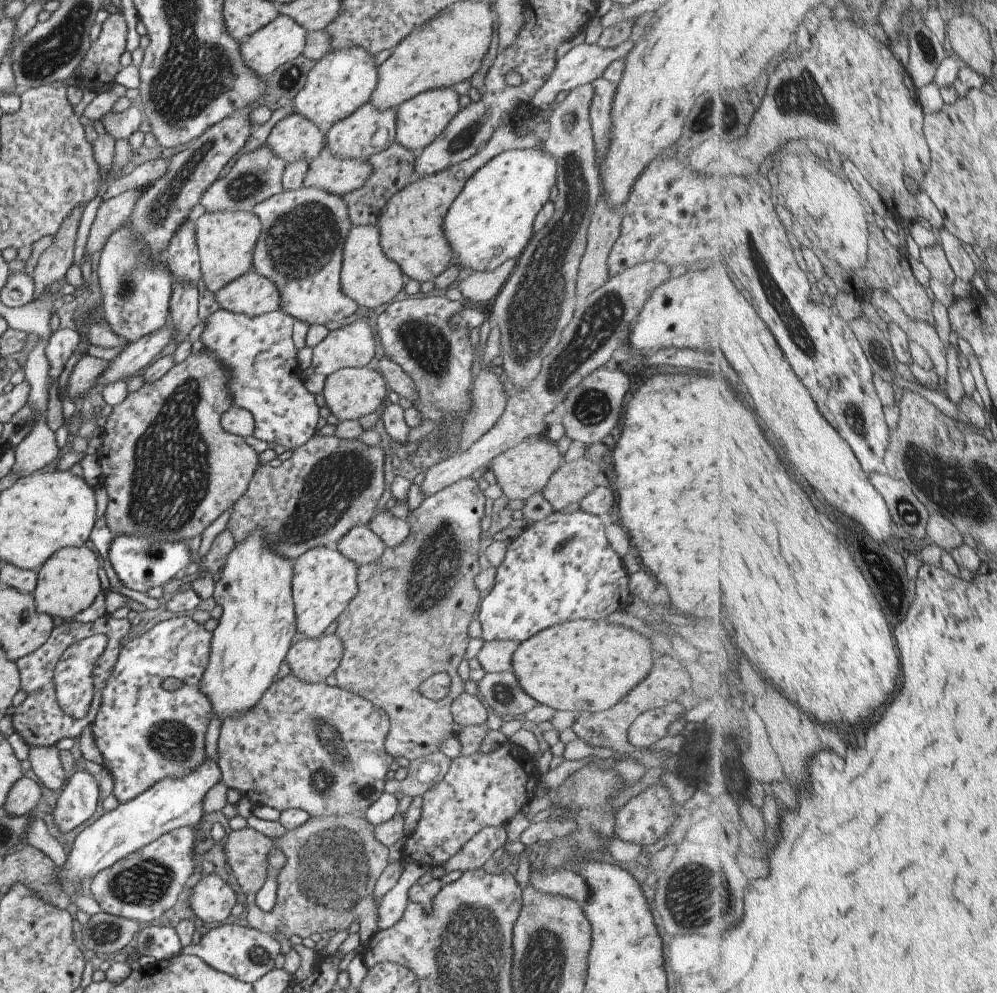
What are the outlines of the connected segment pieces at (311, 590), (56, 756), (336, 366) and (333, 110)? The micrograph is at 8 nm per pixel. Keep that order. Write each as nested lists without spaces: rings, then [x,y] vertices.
[[[316,546],[304,552],[293,564],[293,602],[297,630],[306,638],[319,638],[342,615],[358,595],[358,566],[335,547]]]
[[[55,745],[30,747],[29,760],[35,778],[49,790],[60,790],[67,783],[67,773],[62,767],[60,751]]]
[[[360,318],[354,324],[332,330],[313,348],[311,367],[318,374],[330,374],[349,367],[366,367],[376,354],[376,340],[369,320]]]
[[[358,46],[334,49],[320,57],[310,70],[306,84],[296,99],[290,103],[294,105],[294,112],[306,116],[324,132],[331,130],[334,124],[351,116],[360,106],[371,100],[379,80],[375,56],[366,48]]]

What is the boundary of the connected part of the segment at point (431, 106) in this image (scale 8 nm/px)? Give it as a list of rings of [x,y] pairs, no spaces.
[[[439,87],[400,104],[397,107],[397,141],[407,150],[420,150],[430,145],[461,110],[460,95],[452,87]]]

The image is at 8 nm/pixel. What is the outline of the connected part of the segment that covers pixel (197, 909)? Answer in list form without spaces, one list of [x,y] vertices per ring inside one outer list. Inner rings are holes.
[[[213,873],[196,884],[190,896],[190,907],[196,919],[208,924],[224,923],[230,921],[237,897],[231,886]]]

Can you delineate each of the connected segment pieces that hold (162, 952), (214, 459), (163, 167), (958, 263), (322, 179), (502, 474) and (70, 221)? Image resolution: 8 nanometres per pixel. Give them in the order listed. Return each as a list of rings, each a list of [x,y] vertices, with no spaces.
[[[146,926],[134,938],[134,948],[142,955],[164,961],[182,953],[183,947],[175,928],[170,926]]]
[[[202,349],[196,354],[190,354],[184,362],[176,364],[158,381],[145,383],[140,390],[129,393],[124,402],[113,407],[114,410],[112,410],[112,414],[107,418],[106,426],[102,429],[102,448],[100,448],[100,453],[98,454],[98,460],[102,460],[99,483],[107,490],[107,496],[109,497],[108,508],[105,511],[106,523],[112,534],[151,534],[153,539],[189,541],[197,534],[203,534],[206,528],[246,493],[252,476],[260,466],[260,462],[254,448],[248,445],[244,437],[229,434],[221,426],[222,416],[233,405],[233,397],[229,392],[230,378],[231,372],[223,365],[223,362],[210,351]]]
[[[159,156],[144,162],[132,173],[125,175],[114,182],[110,182],[106,193],[102,196],[101,204],[106,202],[106,200],[111,200],[116,196],[123,194],[126,190],[130,190],[130,188],[143,187],[149,183],[154,183],[157,179],[166,175],[169,166],[170,159],[163,159]]]
[[[948,227],[942,228],[938,232],[940,243],[943,245],[956,275],[964,281],[972,283],[976,272],[980,270],[976,270],[976,264],[974,264],[970,252],[966,250],[964,242],[956,234],[953,234]]]
[[[325,147],[319,158],[310,162],[303,186],[319,187],[343,198],[362,188],[372,174],[368,161],[338,157]]]
[[[533,435],[521,444],[506,450],[496,456],[490,464],[490,469],[496,475],[497,484],[509,499],[527,500],[535,493],[542,492],[554,475],[554,472],[564,464],[564,458],[558,452],[557,443],[546,438],[545,435]]]
[[[78,204],[62,222],[52,244],[44,250],[36,269],[32,274],[35,281],[35,298],[46,287],[63,280],[68,269],[73,265],[76,235],[85,208]]]

